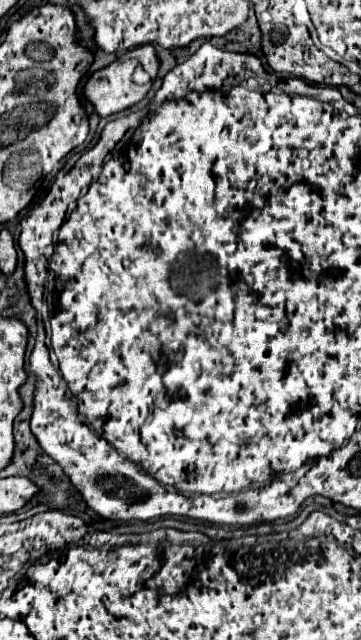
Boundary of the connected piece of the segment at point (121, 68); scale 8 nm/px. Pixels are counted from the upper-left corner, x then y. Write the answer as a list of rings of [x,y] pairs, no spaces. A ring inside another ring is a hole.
[[[139,46],[139,48],[133,48],[129,52],[125,52],[121,58],[117,58],[113,64],[105,66],[103,70],[95,72],[89,82],[85,84],[85,96],[89,98],[89,102],[95,106],[97,114],[99,116],[111,116],[111,114],[117,114],[121,110],[127,110],[131,108],[133,104],[137,104],[139,100],[143,100],[147,96],[147,92],[151,90],[151,84],[135,84],[133,82],[133,72],[135,68],[142,67],[153,80],[156,78],[159,72],[159,58],[157,58],[157,52],[153,46]]]

